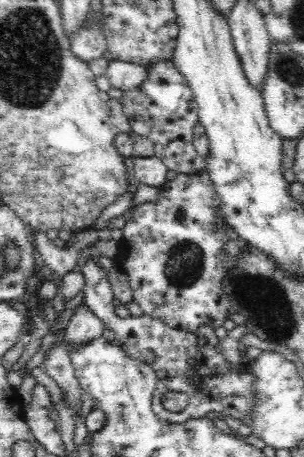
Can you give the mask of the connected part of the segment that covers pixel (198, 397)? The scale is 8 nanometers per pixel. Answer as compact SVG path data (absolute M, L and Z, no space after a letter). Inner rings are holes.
M97 258L87 260L81 266L80 273L84 276L84 304L99 320L105 323L106 328L113 330L116 342L122 343L122 350L126 356L135 358L147 364L158 377L156 390L152 397L152 408L158 418L172 424L183 423L195 418L207 418L207 414L214 412L217 415L229 415L234 419L247 424L251 418L255 405L253 398L253 382L255 376L249 373L246 365L241 365L234 371L223 355L217 351L217 344L221 343L211 326L201 326L199 331L185 332L177 328L169 328L161 319L143 315L139 320L123 319L115 313L111 283L107 279L107 271L97 263ZM199 336L205 338L205 344L199 345ZM167 392L182 392L189 397L189 404L181 412L166 410L161 398Z

